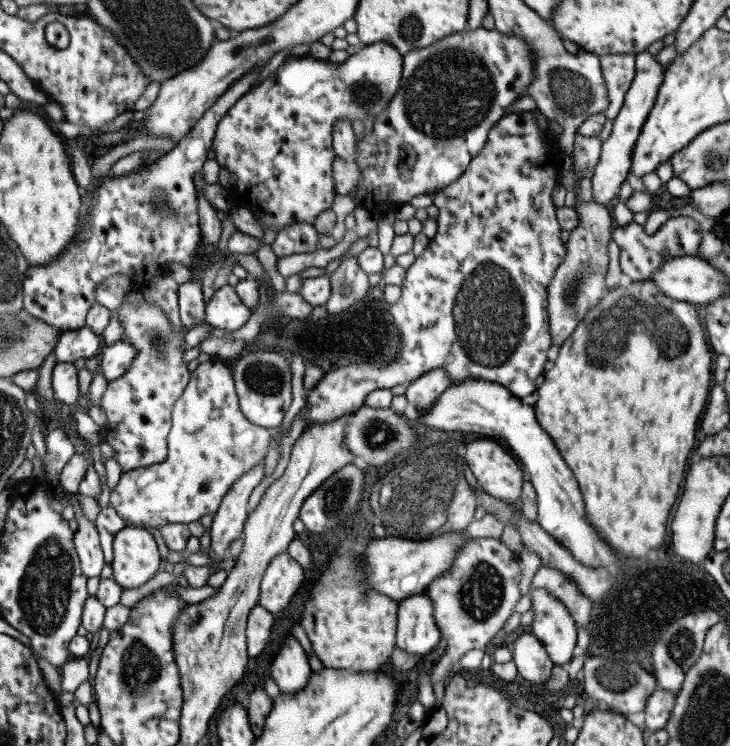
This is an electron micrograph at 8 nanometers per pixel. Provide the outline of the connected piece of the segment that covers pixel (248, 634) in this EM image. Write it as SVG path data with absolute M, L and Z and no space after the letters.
M259 604L250 609L245 629L246 655L255 656L263 650L263 646L269 638L271 626L273 626L274 615L267 612Z

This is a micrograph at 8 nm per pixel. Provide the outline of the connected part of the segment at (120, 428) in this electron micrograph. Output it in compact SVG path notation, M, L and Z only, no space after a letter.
M124 295L113 315L123 327L123 341L134 348L134 356L124 373L107 383L98 405L106 422L98 431L101 440L112 446L112 459L123 473L165 460L171 408L181 396L190 373L183 362L185 331L171 332L168 318L159 306L144 298L130 303Z

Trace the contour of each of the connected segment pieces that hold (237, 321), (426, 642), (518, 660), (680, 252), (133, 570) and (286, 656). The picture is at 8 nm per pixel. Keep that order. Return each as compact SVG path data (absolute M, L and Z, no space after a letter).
M228 284L214 290L211 298L204 304L204 322L213 329L233 332L245 324L250 313L241 304L234 286Z
M421 591L397 603L397 648L421 656L437 646L441 633L432 617L432 602Z
M523 633L512 645L512 660L519 677L533 686L547 688L546 682L554 664L541 642L531 633Z
M679 216L679 218L669 218L651 236L647 236L642 227L633 221L625 226L614 226L611 230L611 240L617 244L615 249L619 252L619 269L621 273L629 276L631 280L643 280L648 278L648 275L660 262L668 260L667 256L672 258L687 255L698 257L696 250L701 242L701 236L699 224L695 220L691 220L687 216Z
M126 525L112 540L111 578L122 588L137 588L159 568L159 552L151 535L142 526Z
M291 634L285 636L269 670L269 677L281 694L295 694L307 684L312 674L305 651Z

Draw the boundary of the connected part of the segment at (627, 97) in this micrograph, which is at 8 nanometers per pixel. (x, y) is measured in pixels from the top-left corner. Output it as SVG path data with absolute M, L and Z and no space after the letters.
M646 50L634 54L634 79L624 94L622 107L612 120L612 132L605 142L601 143L598 161L595 163L593 175L590 178L594 204L610 208L617 201L619 186L625 181L625 176L631 166L633 145L639 136L643 121L647 118L647 114L655 102L659 85L664 77L663 73L663 66Z

